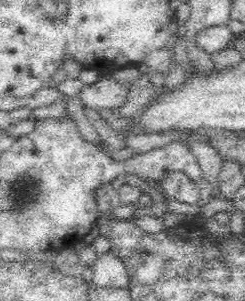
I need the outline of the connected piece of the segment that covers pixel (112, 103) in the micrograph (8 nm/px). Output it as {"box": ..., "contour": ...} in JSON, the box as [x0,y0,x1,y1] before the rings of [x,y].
{"box":[77,74,129,110],"contour":[[[111,74],[99,79],[91,85],[85,85],[77,94],[82,106],[93,110],[115,110],[125,106],[129,88],[121,86]]]}

